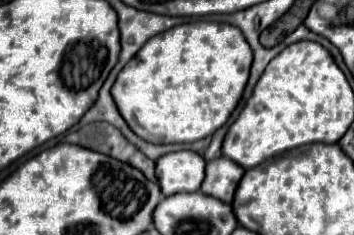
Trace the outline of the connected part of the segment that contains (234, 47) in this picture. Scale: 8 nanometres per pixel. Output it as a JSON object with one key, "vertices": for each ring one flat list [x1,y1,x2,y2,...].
{"vertices":[[220,22,174,26,146,42,122,68,112,96,128,126,154,144,196,142,214,134,236,110,252,64,252,50,242,32]]}

